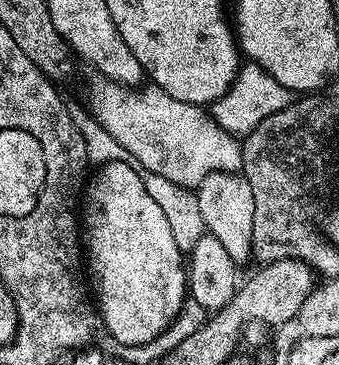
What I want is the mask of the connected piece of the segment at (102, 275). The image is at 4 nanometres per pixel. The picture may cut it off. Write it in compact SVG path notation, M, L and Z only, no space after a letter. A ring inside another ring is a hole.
M130 161L107 162L96 174L90 175L87 184L87 199L85 208L81 215L81 242L85 247L85 262L89 267L89 278L93 283L93 294L97 299L97 313L101 319L101 326L104 331L108 330L117 341L123 346L143 346L146 342L154 340L158 334L163 334L167 330L167 325L179 314L179 309L189 298L189 270L185 265L185 254L177 248L177 240L173 240L173 231L169 229L169 223L165 221L165 215L161 208L149 197L145 184L141 184L141 176L137 176Z

